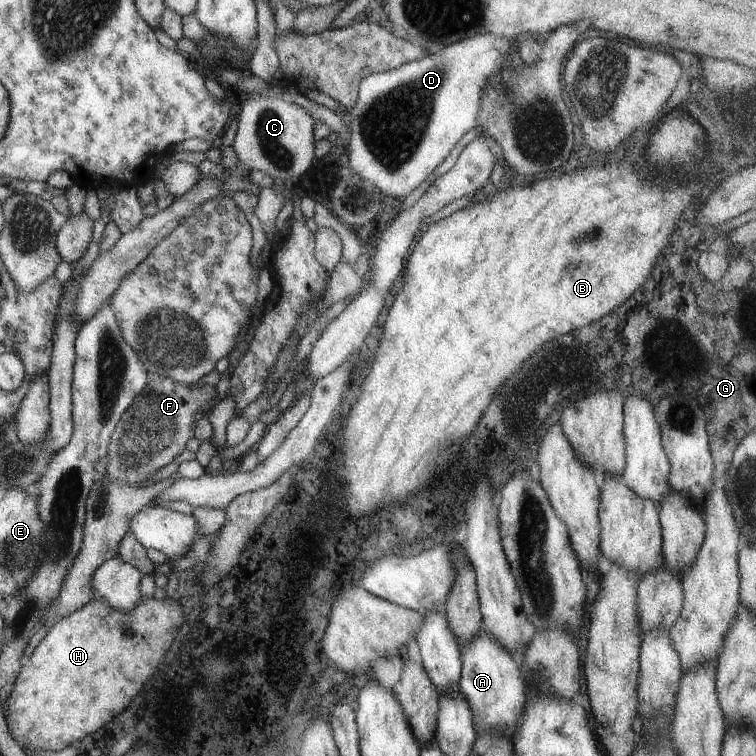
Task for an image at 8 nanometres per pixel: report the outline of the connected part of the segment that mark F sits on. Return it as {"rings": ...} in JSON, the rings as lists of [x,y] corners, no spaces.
{"rings":[[[156,378],[147,384],[142,393],[126,408],[120,416],[112,433],[108,452],[105,477],[97,477],[98,482],[105,479],[118,480],[130,486],[140,487],[151,484],[151,477],[186,449],[188,440],[194,434],[196,413],[210,404],[217,395],[216,386],[194,386],[174,383],[171,379]]]}

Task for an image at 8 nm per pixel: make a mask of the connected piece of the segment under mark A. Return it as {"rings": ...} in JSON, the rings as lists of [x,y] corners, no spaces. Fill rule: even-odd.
{"rings":[[[482,627],[480,632],[461,646],[461,678],[459,690],[474,710],[476,732],[494,729],[512,735],[525,709],[525,680],[521,664]]]}

